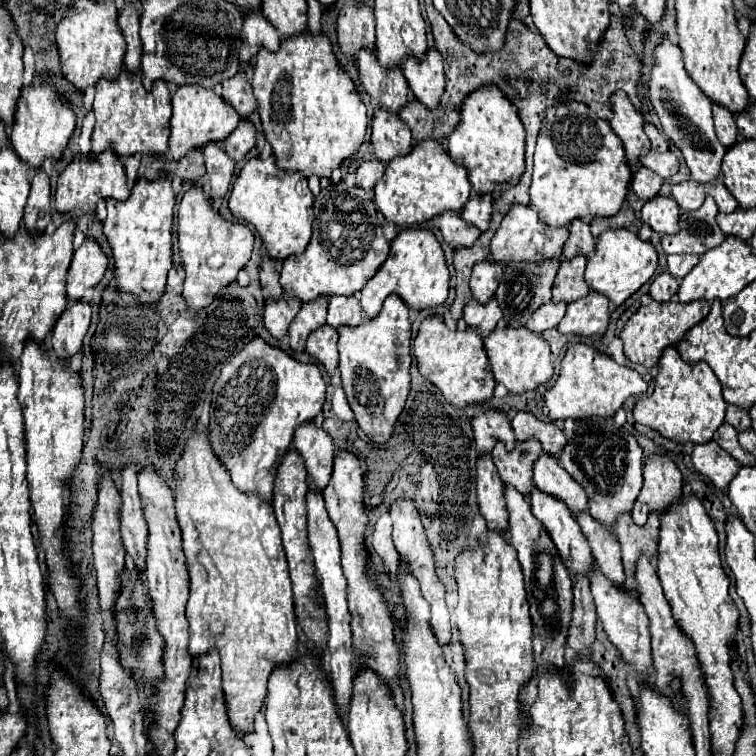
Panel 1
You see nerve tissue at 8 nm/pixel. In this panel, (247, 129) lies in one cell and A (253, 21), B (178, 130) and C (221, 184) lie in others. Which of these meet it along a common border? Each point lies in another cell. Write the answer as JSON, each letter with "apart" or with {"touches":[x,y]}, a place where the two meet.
{"A":"apart","B":{"touches":[232,130]},"C":{"touches":[227,153]}}

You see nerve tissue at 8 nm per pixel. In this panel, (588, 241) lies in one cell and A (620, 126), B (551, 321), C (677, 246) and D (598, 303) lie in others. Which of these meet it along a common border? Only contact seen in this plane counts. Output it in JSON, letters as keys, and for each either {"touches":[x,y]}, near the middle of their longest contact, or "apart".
{"A":"apart","B":"apart","C":"apart","D":"apart"}

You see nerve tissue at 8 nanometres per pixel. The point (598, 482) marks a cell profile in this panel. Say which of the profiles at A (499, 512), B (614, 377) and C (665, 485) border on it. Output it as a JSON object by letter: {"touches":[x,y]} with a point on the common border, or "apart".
{"A":"apart","B":{"touches":[594,416]},"C":{"touches":[641,487]}}

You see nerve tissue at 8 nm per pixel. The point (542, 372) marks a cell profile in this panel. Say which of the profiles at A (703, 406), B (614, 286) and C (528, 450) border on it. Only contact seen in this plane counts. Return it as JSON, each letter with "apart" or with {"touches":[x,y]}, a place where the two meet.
{"A":"apart","B":"apart","C":"apart"}

